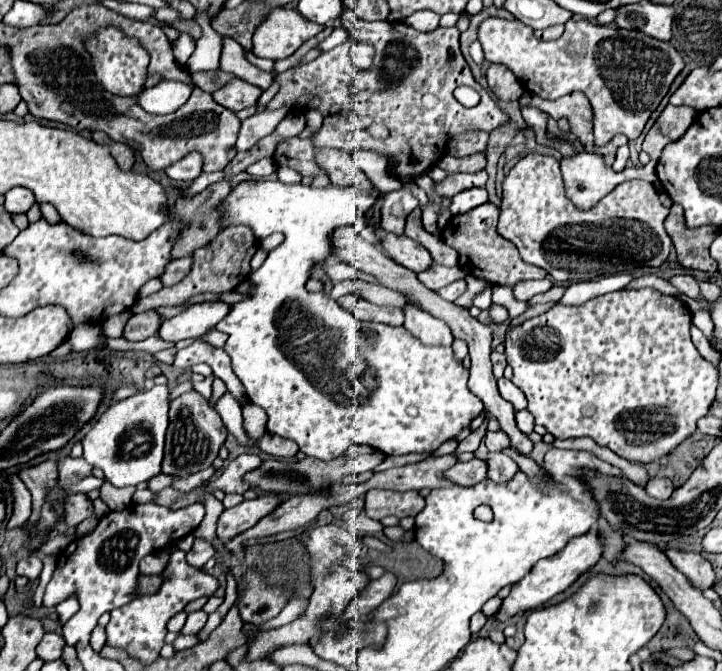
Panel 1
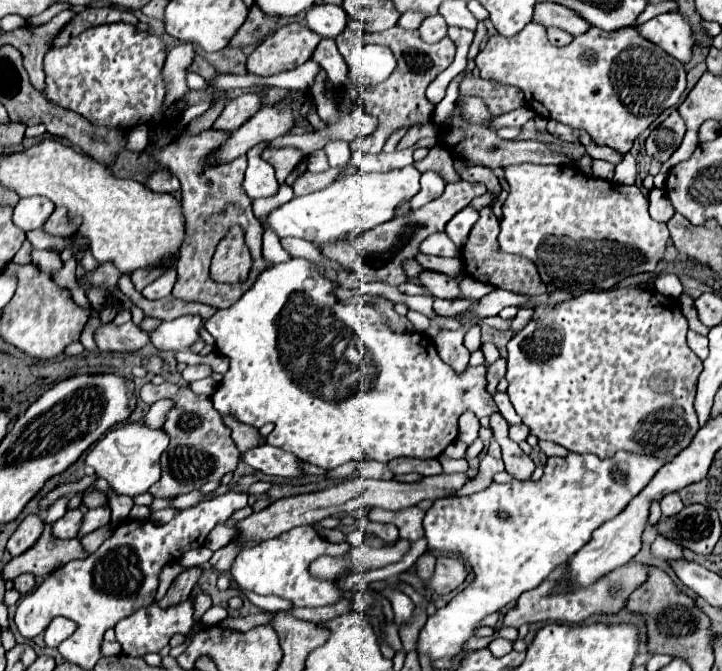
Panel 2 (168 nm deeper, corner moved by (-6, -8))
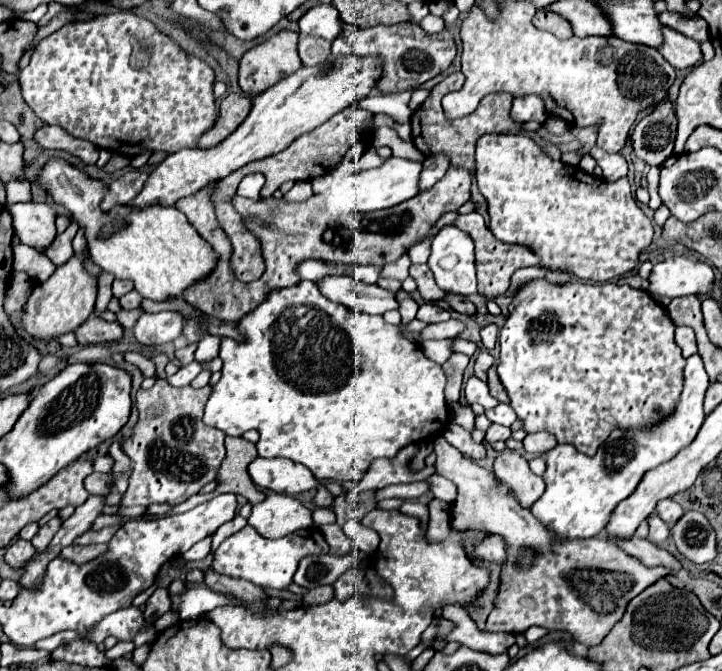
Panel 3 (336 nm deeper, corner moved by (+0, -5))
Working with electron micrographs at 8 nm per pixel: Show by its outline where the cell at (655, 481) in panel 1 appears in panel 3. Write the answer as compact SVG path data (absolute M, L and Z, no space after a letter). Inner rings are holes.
M661 499L661 501L657 503L657 513L659 513L659 517L661 517L669 527L673 527L675 521L677 521L685 511L683 511L681 505L677 505L673 499Z

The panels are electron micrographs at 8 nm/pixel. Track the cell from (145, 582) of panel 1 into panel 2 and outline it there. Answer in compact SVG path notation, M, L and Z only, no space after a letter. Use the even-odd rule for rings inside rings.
M187 568L187 570L183 570L183 572L173 580L173 584L171 584L169 590L167 590L167 594L157 602L157 606L159 606L159 608L171 608L171 606L177 606L177 604L181 604L183 600L187 600L189 594L193 592L193 586L195 586L199 574L201 574L199 568Z

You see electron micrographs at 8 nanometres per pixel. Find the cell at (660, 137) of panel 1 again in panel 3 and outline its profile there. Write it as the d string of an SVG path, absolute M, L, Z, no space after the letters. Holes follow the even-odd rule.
M671 101L657 105L635 127L631 141L639 159L649 165L661 165L673 155L673 143L677 135L677 119Z

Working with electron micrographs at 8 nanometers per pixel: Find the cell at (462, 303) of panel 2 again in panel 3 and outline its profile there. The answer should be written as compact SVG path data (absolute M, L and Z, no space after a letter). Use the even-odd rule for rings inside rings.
M423 303L417 311L417 319L425 323L439 323L451 319L451 313L447 309L441 309L437 303Z

